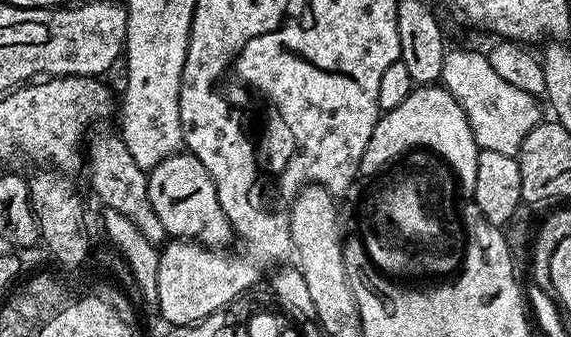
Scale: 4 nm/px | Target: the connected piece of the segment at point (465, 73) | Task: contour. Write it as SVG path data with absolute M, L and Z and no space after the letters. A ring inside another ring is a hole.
M450 48L442 65L440 82L465 109L480 150L516 156L526 135L542 122L540 100L504 81L493 70L484 52Z

